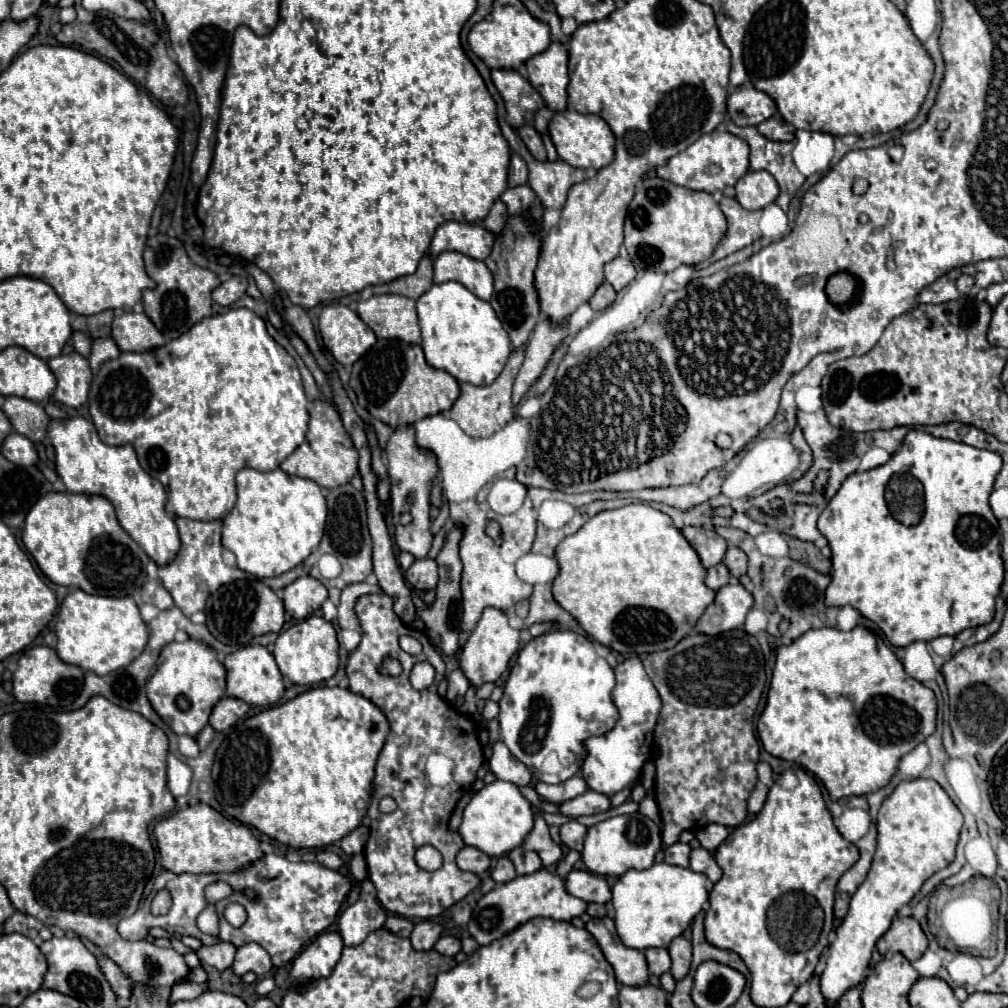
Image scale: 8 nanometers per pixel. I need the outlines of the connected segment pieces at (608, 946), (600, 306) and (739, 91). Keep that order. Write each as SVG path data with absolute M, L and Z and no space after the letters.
M591 918L585 928L597 938L607 962L613 966L615 976L625 986L643 986L649 982L649 968L641 950L627 948L617 936L615 922L605 918Z
M603 282L599 288L597 288L597 292L595 292L595 296L591 298L591 308L595 310L595 312L599 312L599 310L605 310L607 306L611 306L613 304L613 300L615 300L615 296L617 296L617 292L613 290L613 286L609 286L609 282Z
M737 86L727 100L727 112L737 126L757 126L777 112L773 98L753 86Z

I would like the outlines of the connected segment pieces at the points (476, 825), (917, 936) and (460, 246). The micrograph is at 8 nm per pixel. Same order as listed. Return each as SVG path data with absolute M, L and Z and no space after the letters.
M495 780L483 786L467 804L463 812L463 822L459 826L459 834L467 846L477 846L489 856L505 856L513 848L521 846L527 834L531 832L535 822L533 804L519 792L519 786L505 780Z
M897 916L891 928L879 938L877 950L881 956L885 954L903 954L907 960L917 960L927 950L927 936L921 930L915 918Z
M445 222L435 230L435 236L429 246L429 256L435 258L441 252L453 250L473 260L485 260L491 254L493 242L495 242L495 236L489 234L483 226Z

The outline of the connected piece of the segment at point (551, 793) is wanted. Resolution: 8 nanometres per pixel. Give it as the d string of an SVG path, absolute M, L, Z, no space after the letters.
M575 774L573 778L561 782L561 784L555 784L555 786L545 784L545 782L537 782L535 790L537 790L537 794L543 796L545 800L549 800L549 802L553 802L553 804L563 804L563 802L567 802L567 800L571 800L571 798L587 792L589 788L587 788L583 776Z

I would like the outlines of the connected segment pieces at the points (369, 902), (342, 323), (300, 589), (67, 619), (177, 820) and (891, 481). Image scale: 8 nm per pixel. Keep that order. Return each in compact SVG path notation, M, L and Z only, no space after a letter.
M369 878L361 882L359 898L353 906L349 906L339 918L339 932L343 936L345 946L361 944L369 932L383 928L387 920L387 912L377 902L375 886Z
M329 304L319 316L319 332L333 358L351 366L375 344L375 334L361 318L343 304Z
M311 576L297 578L283 590L285 612L295 620L309 618L315 610L321 608L325 600L327 600L327 588Z
M73 590L63 600L55 624L55 634L59 658L97 676L125 668L143 652L149 638L147 624L143 622L133 598L91 596L83 590Z
M199 802L185 810L177 810L169 818L155 826L157 848L161 854L161 864L173 874L219 874L219 872L239 872L253 866L253 862L263 858L259 840L251 830L235 820L223 818L211 806Z
M911 430L905 436L899 452L893 454L887 464L867 470L867 472L851 474L843 482L839 492L833 496L833 500L827 504L827 508L821 512L819 522L817 522L819 532L829 540L829 546L833 550L833 554L831 554L833 576L831 576L831 584L827 586L827 592L825 592L825 604L827 606L853 606L867 620L875 622L893 646L907 646L917 640L929 642L937 636L957 636L965 628L977 628L981 624L991 622L993 612L995 612L995 598L1001 590L1003 574L1005 574L1001 548L999 548L999 536L997 536L999 522L993 516L993 512L989 510L989 490L993 490L993 482L995 482L995 476L999 474L999 470L1001 470L1001 456L997 452L979 450L979 448L973 448L973 446L967 446L967 444L961 444L955 440L935 438L931 434Z

